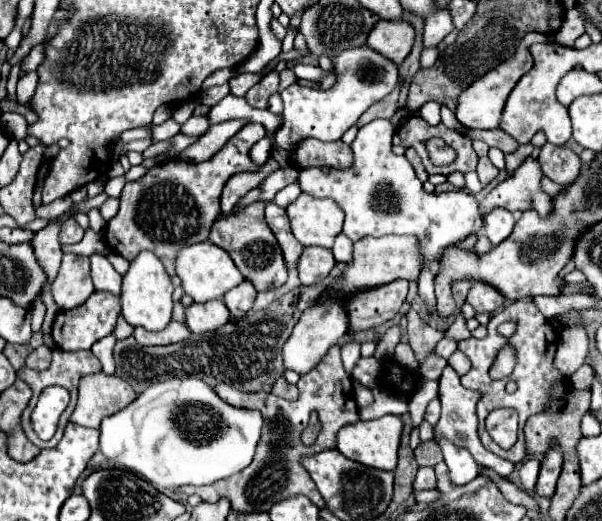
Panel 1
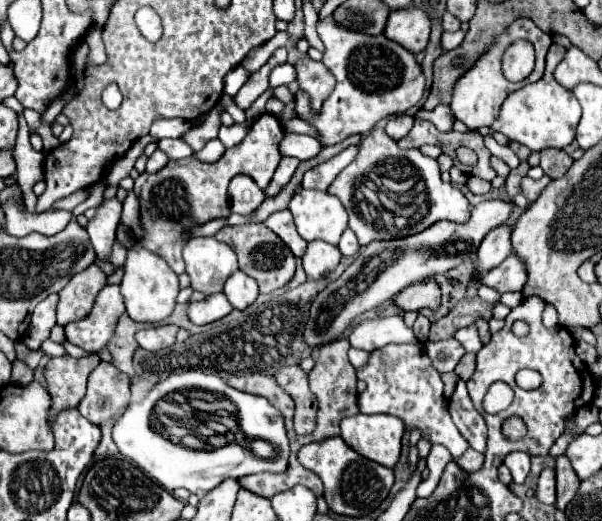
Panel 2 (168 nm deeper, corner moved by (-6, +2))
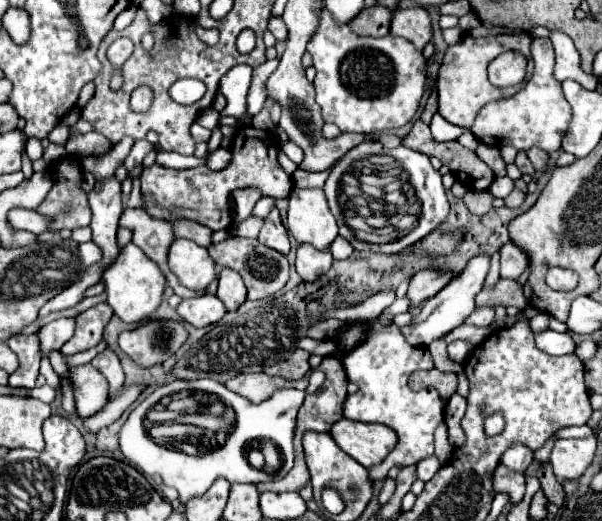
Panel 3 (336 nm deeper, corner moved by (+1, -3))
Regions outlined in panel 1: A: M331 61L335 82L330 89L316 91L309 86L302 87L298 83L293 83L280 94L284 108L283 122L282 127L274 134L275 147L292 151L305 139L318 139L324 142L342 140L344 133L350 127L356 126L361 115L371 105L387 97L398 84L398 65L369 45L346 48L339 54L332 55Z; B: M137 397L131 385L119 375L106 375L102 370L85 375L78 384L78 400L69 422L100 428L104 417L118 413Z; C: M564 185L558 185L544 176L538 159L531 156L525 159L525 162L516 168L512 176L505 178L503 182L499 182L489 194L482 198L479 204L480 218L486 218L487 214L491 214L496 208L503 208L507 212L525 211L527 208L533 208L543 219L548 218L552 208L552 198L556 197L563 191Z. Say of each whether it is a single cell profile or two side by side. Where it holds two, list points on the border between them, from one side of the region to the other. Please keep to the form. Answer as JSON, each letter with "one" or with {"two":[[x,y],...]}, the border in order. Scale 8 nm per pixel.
{"A":"one","B":"one","C":{"two":[[543,175],[539,182],[540,188],[551,198]]}}

